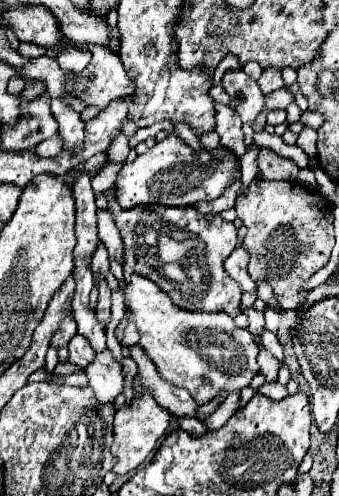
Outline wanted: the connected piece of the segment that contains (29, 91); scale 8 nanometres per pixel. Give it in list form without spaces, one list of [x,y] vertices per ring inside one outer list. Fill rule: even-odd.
[[[25,79],[26,86],[22,93],[23,99],[31,101],[35,97],[39,97],[43,91],[46,91],[46,85],[43,81],[35,81],[35,79]]]

